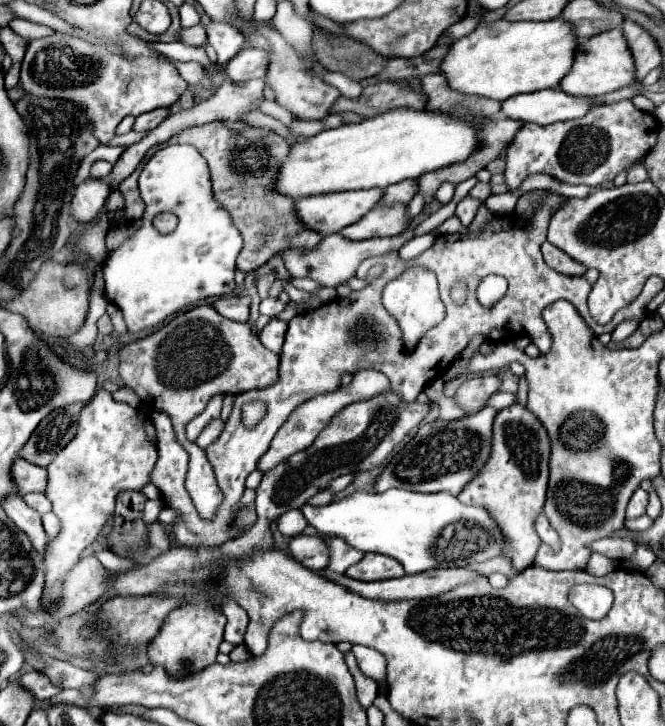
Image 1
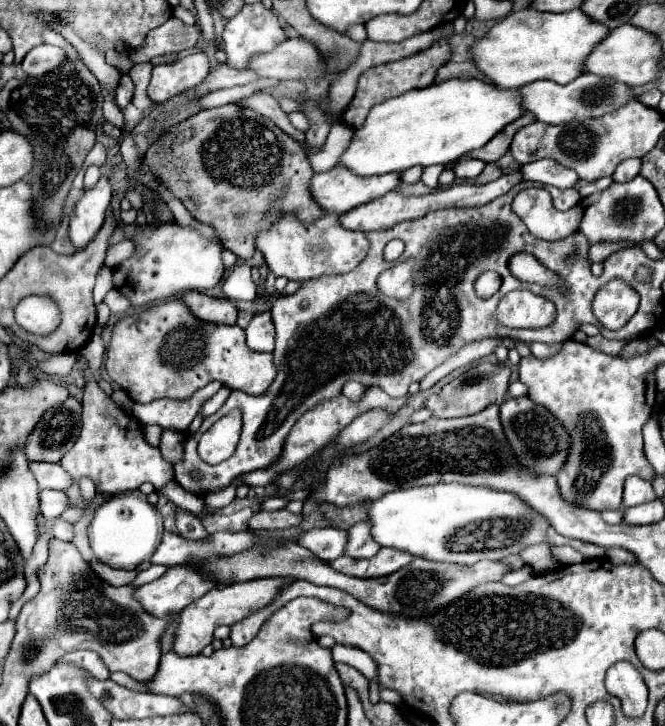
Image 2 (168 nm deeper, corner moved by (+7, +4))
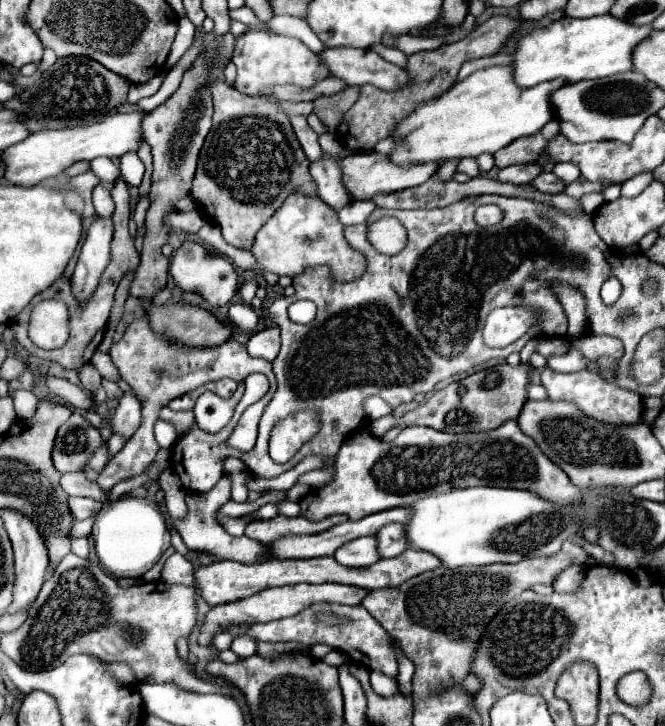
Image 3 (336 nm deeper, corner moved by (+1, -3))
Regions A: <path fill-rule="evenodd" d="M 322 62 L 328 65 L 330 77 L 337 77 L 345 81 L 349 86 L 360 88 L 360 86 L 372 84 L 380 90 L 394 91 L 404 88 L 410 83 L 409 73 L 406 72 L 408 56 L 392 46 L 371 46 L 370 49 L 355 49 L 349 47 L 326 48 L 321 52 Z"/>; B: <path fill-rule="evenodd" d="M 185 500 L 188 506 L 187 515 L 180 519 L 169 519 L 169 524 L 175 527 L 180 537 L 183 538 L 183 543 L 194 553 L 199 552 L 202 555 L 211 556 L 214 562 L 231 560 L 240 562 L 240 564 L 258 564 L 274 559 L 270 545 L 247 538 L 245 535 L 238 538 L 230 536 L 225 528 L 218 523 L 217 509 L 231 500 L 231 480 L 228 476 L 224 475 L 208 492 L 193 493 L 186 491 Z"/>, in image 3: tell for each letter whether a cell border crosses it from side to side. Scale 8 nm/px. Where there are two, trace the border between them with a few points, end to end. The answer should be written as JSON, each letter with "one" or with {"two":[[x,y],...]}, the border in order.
{"A":{"two":[[370,49],[388,60],[405,69]]},"B":"one"}

